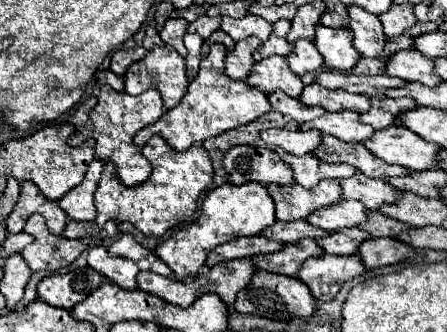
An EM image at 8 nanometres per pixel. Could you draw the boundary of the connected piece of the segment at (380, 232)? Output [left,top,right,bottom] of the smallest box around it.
[359,210,407,238]

